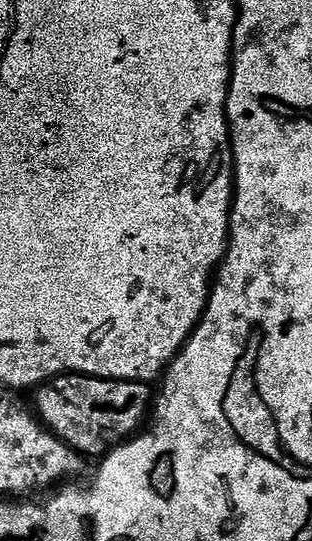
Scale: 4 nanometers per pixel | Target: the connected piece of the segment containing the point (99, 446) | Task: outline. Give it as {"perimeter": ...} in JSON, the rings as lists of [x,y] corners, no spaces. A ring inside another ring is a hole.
{"perimeter":[[[71,373],[58,375],[35,388],[34,414],[51,435],[79,451],[81,456],[103,457],[112,448],[128,442],[145,426],[154,403],[153,396],[148,396],[148,387],[144,381],[91,379],[89,375]]]}

